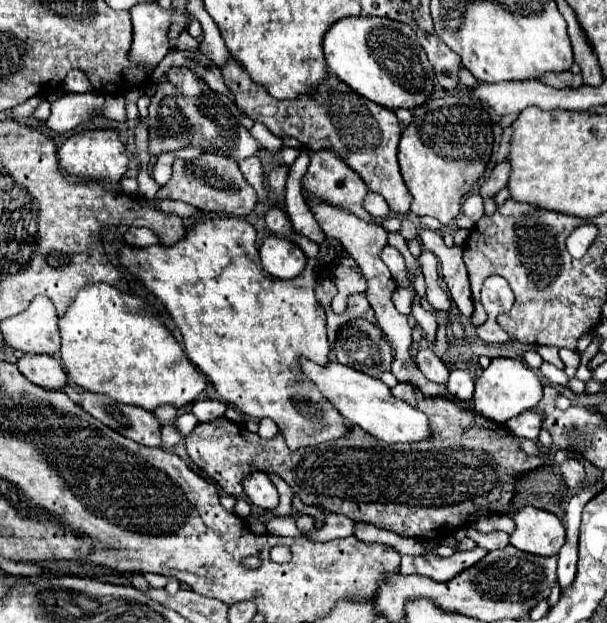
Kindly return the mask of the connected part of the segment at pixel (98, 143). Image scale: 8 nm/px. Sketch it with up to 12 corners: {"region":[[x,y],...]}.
{"region":[[112,130],[66,138],[58,158],[68,174],[120,182],[126,148]]}

